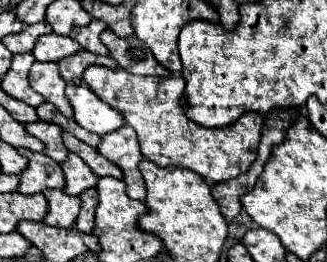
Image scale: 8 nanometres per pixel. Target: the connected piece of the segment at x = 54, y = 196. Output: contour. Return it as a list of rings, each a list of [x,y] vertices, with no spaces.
[[[48,190],[44,192],[48,200],[48,214],[44,224],[58,228],[72,228],[76,222],[76,214],[80,214],[82,200],[68,196],[64,190]]]

